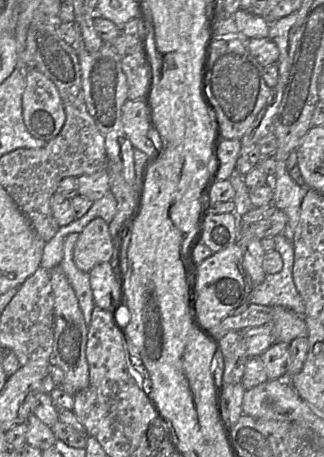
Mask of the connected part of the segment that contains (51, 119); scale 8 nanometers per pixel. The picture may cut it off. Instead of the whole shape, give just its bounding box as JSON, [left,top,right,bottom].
[22,68,66,142]

